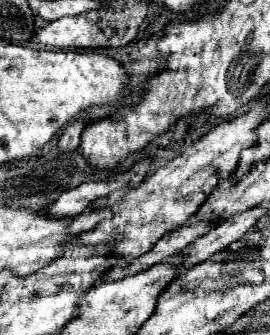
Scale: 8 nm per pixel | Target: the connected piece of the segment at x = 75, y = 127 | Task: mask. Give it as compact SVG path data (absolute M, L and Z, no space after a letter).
M77 119L71 125L65 127L61 139L59 139L59 147L69 151L69 149L77 149L79 147L79 139L81 139L81 131L85 127L85 119Z

